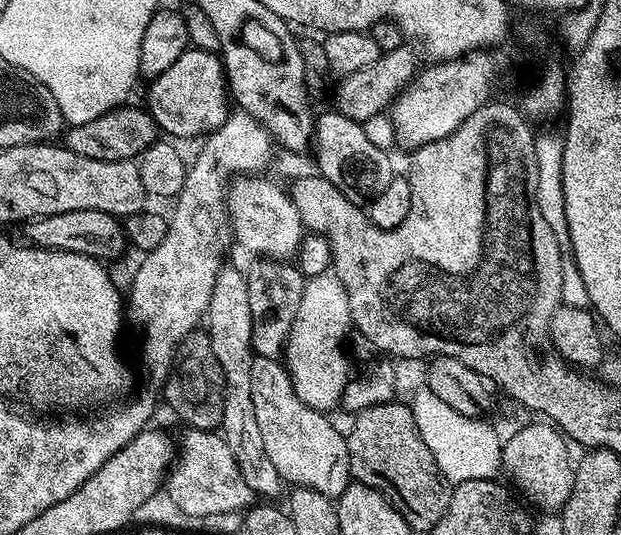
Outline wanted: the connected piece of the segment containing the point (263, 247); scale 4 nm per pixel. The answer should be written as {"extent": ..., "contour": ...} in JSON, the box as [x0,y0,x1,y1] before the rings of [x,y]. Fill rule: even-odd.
{"extent":[227,174,307,262],"contour":[[[261,174],[252,176],[241,176],[236,182],[230,183],[227,189],[227,207],[231,221],[231,232],[237,240],[249,252],[257,252],[258,257],[272,258],[282,262],[296,257],[297,251],[301,248],[301,239],[307,235],[307,229],[301,223],[299,212],[293,204],[292,195],[285,192],[273,180],[264,180],[266,177]]]}

